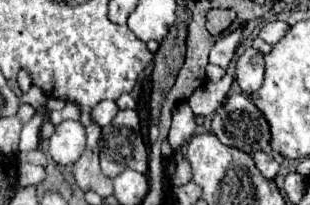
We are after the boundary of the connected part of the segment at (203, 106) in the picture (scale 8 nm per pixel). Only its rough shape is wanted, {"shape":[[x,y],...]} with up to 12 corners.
{"shape":[[234,78],[205,82],[187,100],[195,116],[211,118]]}

